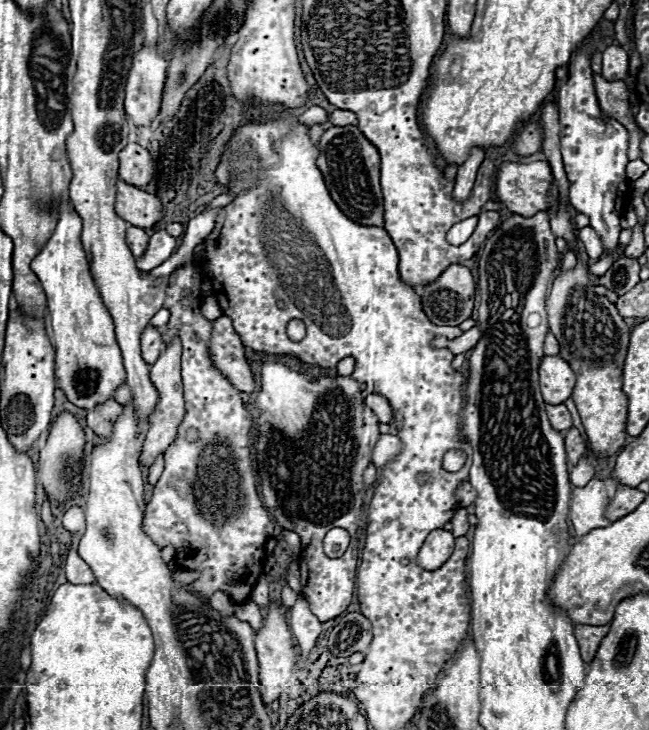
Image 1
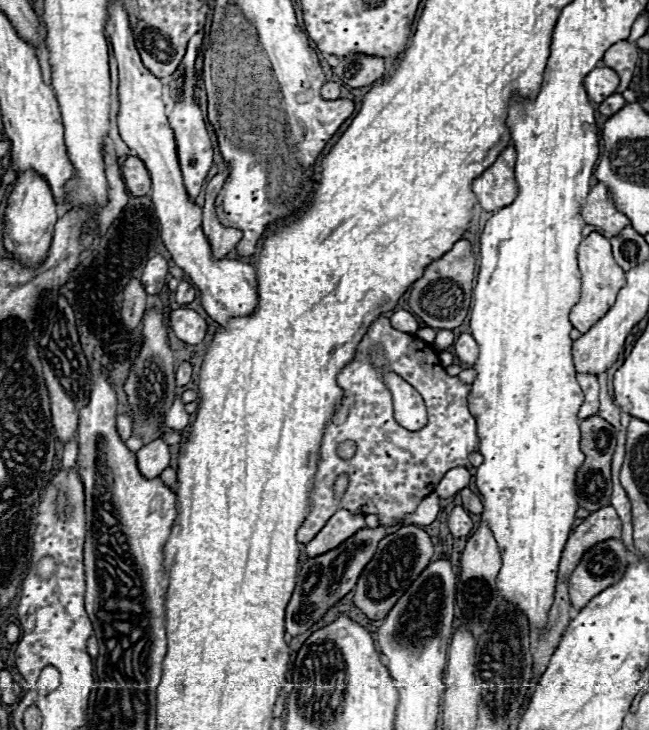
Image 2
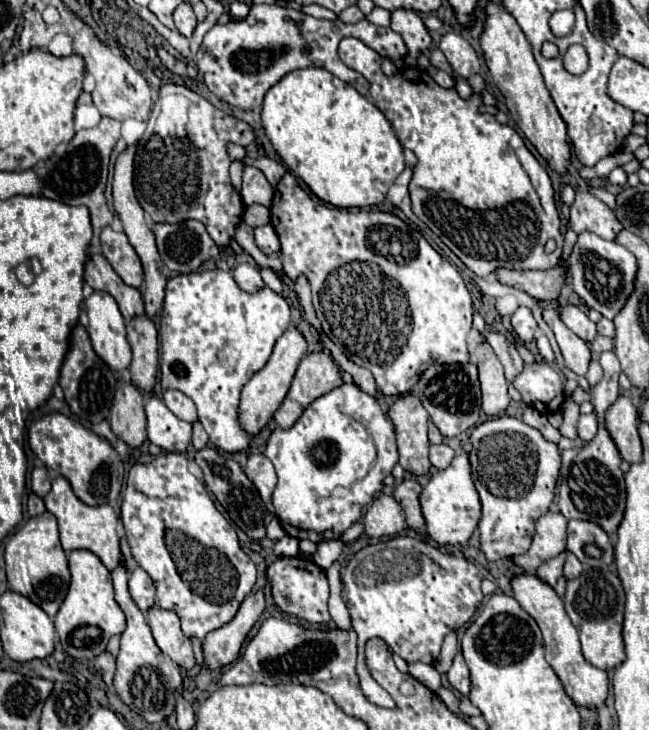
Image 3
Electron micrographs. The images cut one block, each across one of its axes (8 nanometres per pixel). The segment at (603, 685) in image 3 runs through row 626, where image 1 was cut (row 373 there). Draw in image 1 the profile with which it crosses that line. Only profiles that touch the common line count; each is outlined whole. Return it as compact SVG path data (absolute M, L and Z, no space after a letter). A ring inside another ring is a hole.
M544 356L540 364L540 390L548 404L570 398L574 384L576 374L562 356Z

